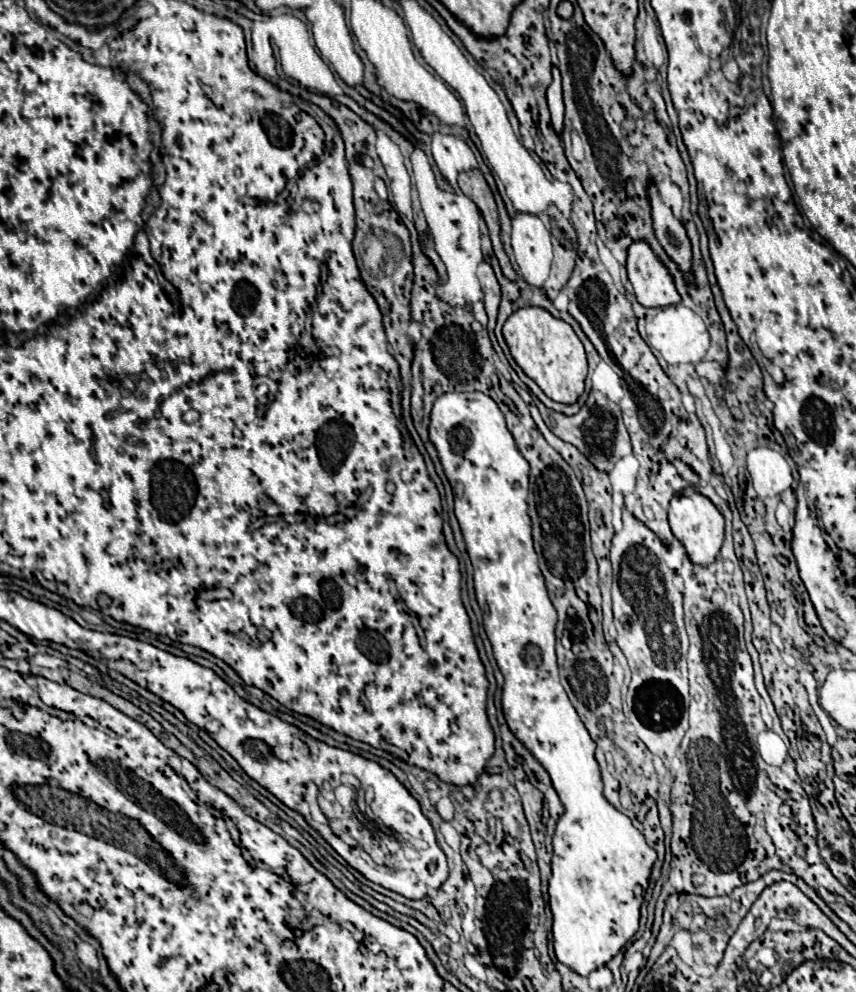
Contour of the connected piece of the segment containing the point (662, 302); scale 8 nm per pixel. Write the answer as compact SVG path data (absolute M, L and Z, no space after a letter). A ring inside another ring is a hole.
M636 241L628 249L628 277L636 299L644 307L666 307L680 303L672 277L666 267L656 261L656 255L644 241Z

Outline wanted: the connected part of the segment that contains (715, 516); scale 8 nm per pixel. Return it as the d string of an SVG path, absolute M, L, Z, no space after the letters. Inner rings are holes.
M686 489L684 493L672 497L668 507L668 523L674 537L684 545L692 563L706 567L718 557L724 541L724 517L704 495L696 493L694 489Z

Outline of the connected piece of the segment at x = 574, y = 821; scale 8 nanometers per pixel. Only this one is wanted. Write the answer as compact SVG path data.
M478 391L444 393L434 401L428 437L438 451L442 469L454 491L454 515L460 523L466 551L474 567L476 599L484 615L482 623L492 643L494 659L504 675L504 717L512 733L516 733L516 737L520 737L520 741L524 741L524 745L528 745L534 757L544 765L560 801L566 807L564 815L556 823L556 831L552 837L554 857L548 893L554 917L554 951L556 957L572 971L588 975L594 969L606 965L638 931L640 905L644 901L644 891L648 889L656 851L648 847L644 835L630 823L630 819L604 799L600 767L594 759L596 745L584 729L568 695L564 693L564 687L560 685L554 653L556 609L548 597L544 577L538 567L538 557L532 547L532 527L526 511L530 467L522 453L516 449L502 411L488 395Z

